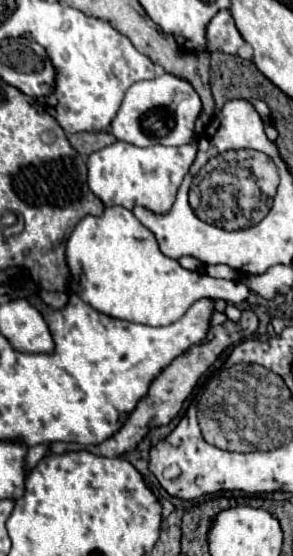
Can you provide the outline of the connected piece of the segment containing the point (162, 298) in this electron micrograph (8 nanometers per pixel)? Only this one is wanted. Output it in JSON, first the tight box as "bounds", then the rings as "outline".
{"bounds":[67,206,249,326],"outline":[[[113,206],[101,216],[87,216],[75,226],[67,240],[67,264],[71,270],[71,290],[99,312],[147,326],[163,326],[179,320],[193,302],[201,298],[221,298],[241,304],[249,288],[237,280],[217,280],[205,272],[189,272],[177,260],[161,254],[155,236],[137,222],[131,210]]]}

